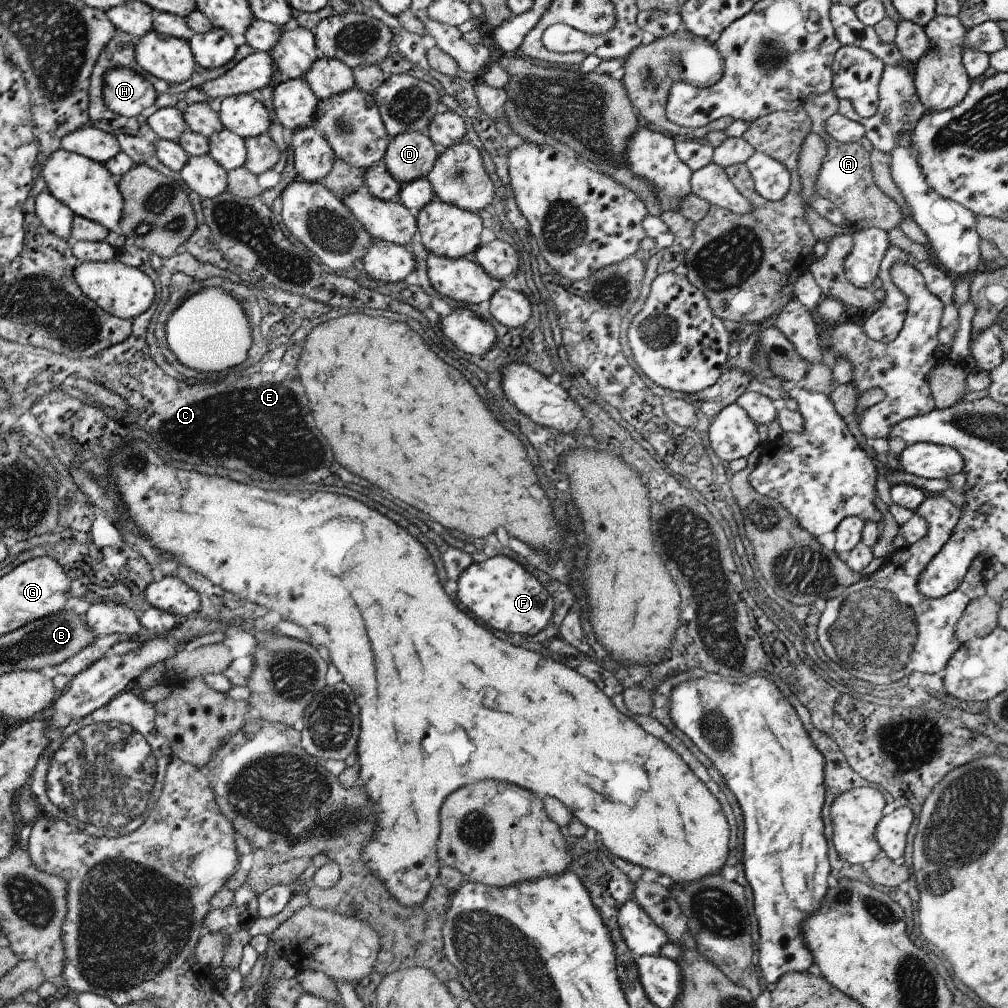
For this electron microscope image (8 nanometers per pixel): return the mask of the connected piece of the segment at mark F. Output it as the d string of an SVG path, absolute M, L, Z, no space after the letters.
M507 556L491 557L471 564L458 580L460 602L490 628L522 634L529 638L538 634L550 622L554 600L548 590L520 563Z

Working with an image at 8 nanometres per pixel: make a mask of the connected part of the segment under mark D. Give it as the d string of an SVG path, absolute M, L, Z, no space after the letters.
M404 131L389 138L382 161L394 179L407 183L426 176L440 150L426 132Z

